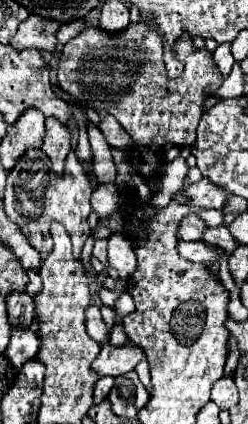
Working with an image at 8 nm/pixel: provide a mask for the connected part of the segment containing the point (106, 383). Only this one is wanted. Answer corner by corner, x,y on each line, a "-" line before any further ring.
101,377
95,385
95,395
93,395
93,405
99,405
109,397
109,391
113,387
113,377

